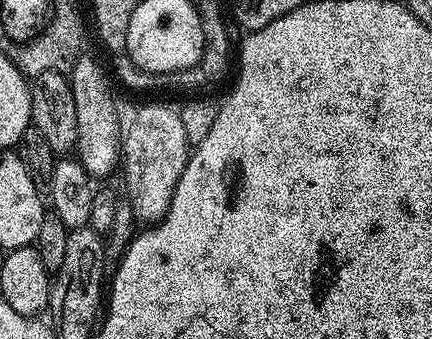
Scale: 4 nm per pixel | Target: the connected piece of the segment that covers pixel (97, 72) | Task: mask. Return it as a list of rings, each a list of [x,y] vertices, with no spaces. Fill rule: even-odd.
[[[88,53],[77,56],[72,71],[68,72],[71,93],[75,97],[75,121],[77,122],[76,158],[94,180],[118,170],[119,156],[123,151],[123,135],[117,132],[117,107],[113,104],[113,91],[105,71]]]

